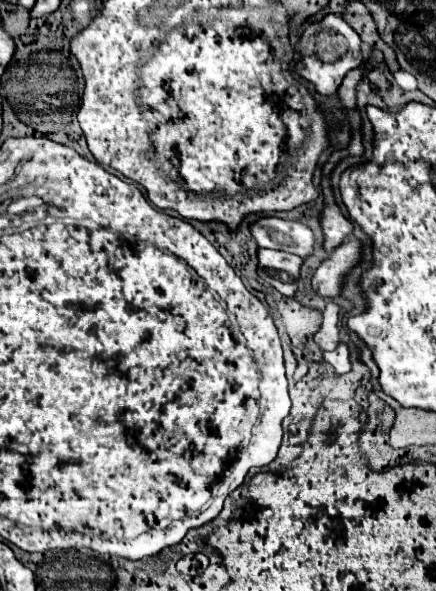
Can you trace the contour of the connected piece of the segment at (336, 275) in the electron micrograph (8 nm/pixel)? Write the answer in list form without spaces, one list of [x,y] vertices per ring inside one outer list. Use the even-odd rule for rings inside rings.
[[[358,238],[340,244],[334,252],[316,268],[312,276],[312,290],[322,298],[334,298],[340,294],[342,276],[360,260],[360,246]]]

